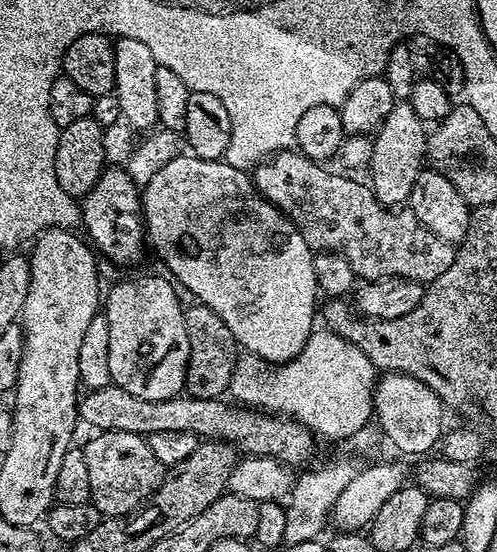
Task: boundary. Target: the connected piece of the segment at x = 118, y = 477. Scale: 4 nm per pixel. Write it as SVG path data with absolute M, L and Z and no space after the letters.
M99 431L91 436L82 447L84 461L88 464L90 502L103 517L135 511L162 484L162 463L156 461L156 453L152 453L149 442L136 433Z

